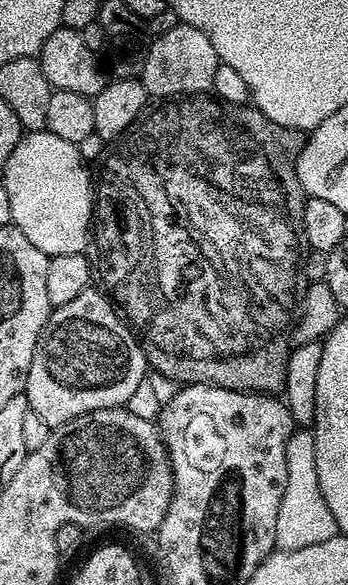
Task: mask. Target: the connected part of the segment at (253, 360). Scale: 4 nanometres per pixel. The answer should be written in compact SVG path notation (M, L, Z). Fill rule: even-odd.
M193 93L190 95L180 95L166 99L156 100L149 103L139 114L137 119L124 131L120 137L116 137L103 150L103 156L97 162L97 168L93 173L93 273L97 278L97 285L105 294L108 301L115 306L120 317L127 322L132 333L134 333L139 346L143 349L144 355L147 356L148 366L154 372L168 377L170 381L184 385L216 385L222 389L235 389L239 393L265 393L268 395L282 394L285 387L285 375L287 374L287 360L293 348L291 343L291 327L295 324L297 310L301 304L301 254L305 249L304 230L303 230L303 208L305 198L303 196L303 185L297 183L297 171L295 170L295 161L299 158L299 152L303 149L305 133L302 129L290 129L281 127L281 123L273 123L256 109L254 104L246 103L243 105L239 101L227 102L216 95L204 95Z

